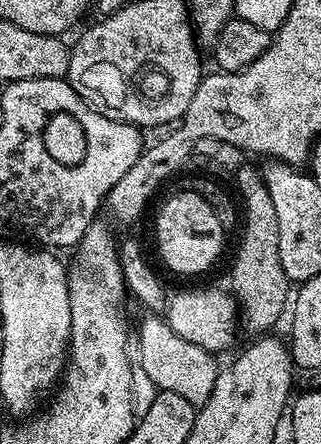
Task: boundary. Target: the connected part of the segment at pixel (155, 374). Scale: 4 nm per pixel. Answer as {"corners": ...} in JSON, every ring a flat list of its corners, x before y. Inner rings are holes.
{"corners":[[147,314,144,317,144,320,139,324,139,356,137,352,137,363,143,367,145,374,149,374,149,378,153,378,153,382,160,392,181,394,181,398,185,398,185,402,202,406,213,394,213,386,217,386,217,378,221,367,220,361,215,361,218,359,201,346,193,346,193,342,185,342,185,338,181,338,181,334,177,334,177,330,173,330,167,325,166,319,162,315]]}

